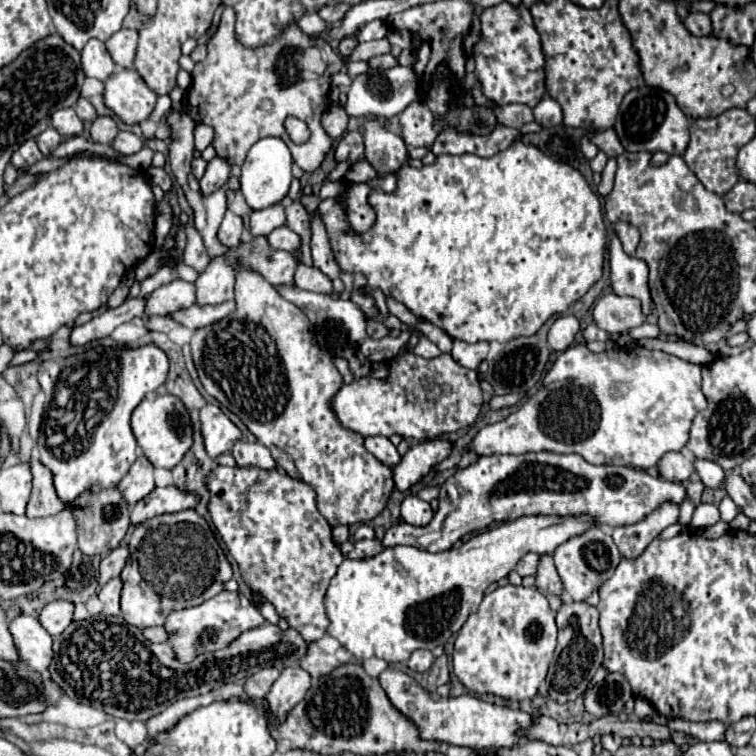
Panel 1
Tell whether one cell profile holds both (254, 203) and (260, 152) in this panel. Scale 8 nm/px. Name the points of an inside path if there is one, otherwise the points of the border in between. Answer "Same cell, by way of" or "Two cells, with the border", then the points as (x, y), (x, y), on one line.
Same cell, by way of (258, 168)

